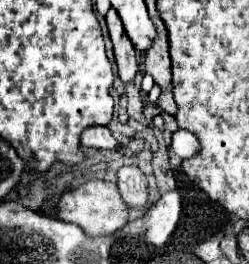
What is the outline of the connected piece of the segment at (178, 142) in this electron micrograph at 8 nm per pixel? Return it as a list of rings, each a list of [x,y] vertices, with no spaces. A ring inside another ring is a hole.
[[[180,128],[180,130],[176,130],[176,132],[172,134],[172,144],[170,144],[170,148],[172,148],[174,154],[180,156],[182,160],[192,158],[192,154],[196,154],[196,150],[198,150],[198,138],[192,136],[192,132]]]

